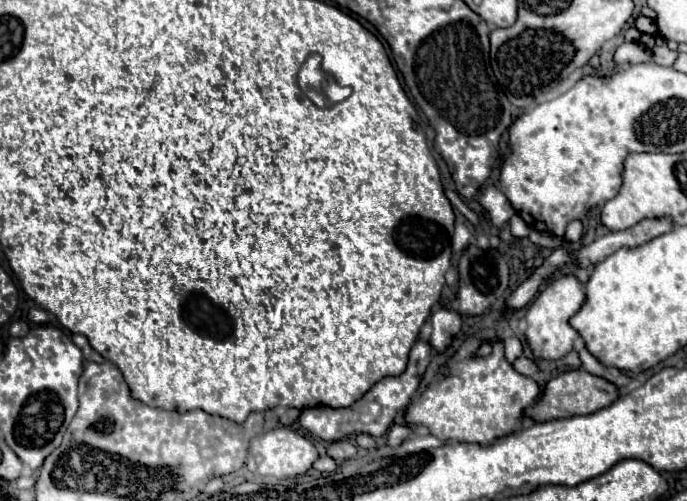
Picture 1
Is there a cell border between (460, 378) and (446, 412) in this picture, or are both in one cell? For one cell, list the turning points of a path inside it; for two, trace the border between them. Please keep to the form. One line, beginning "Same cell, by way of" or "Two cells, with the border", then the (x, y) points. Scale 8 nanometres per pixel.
Same cell, by way of (457, 397)

